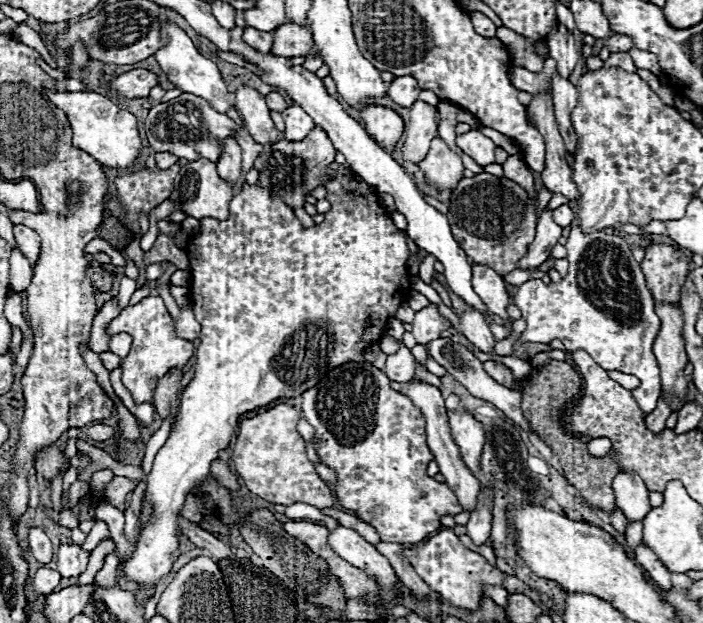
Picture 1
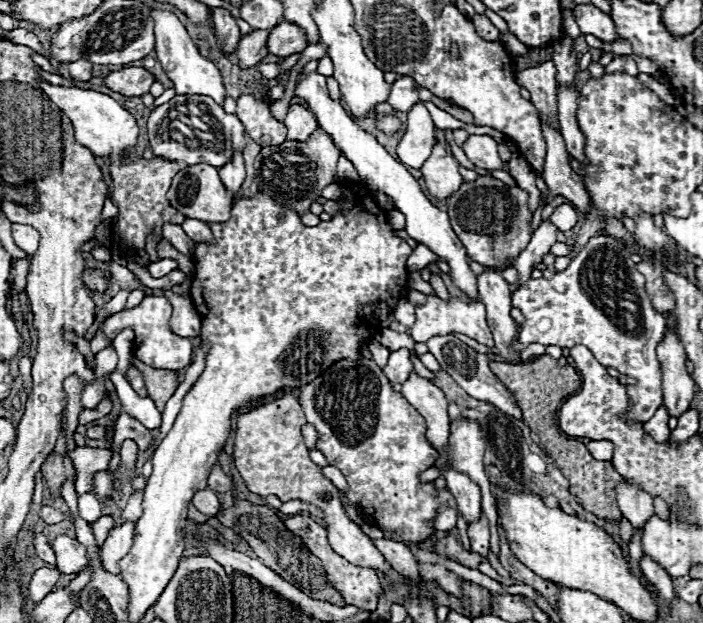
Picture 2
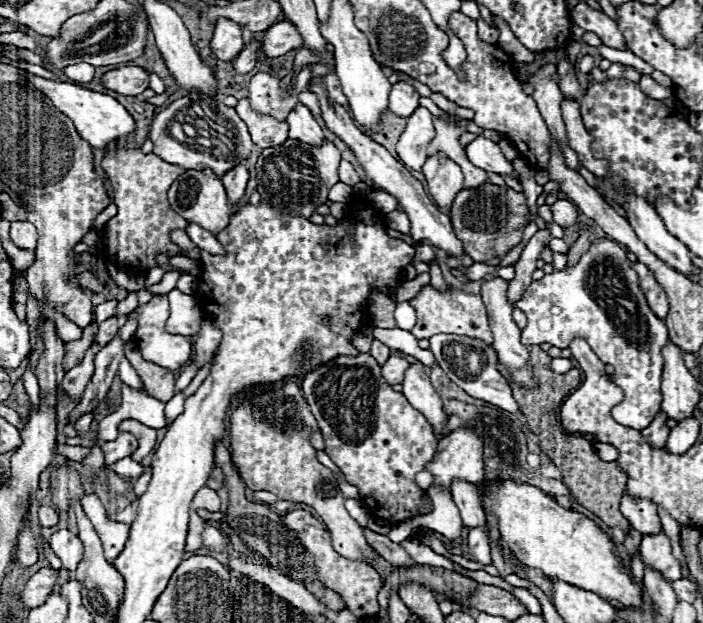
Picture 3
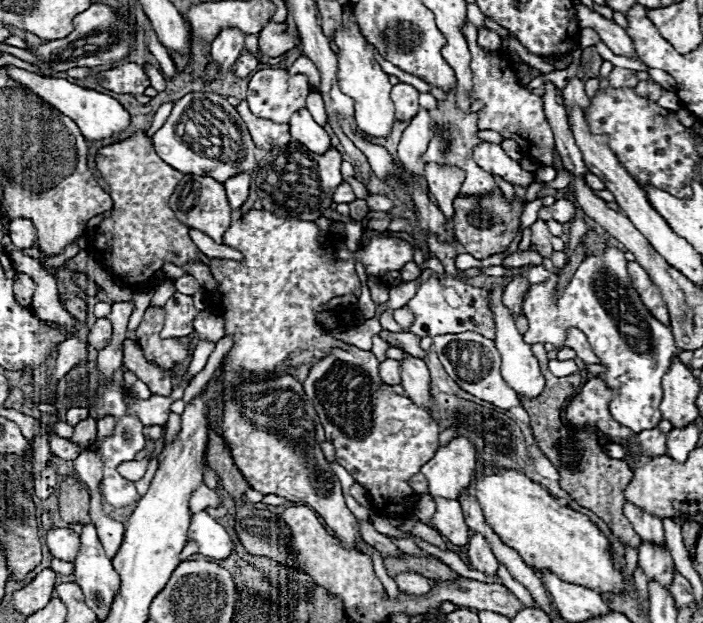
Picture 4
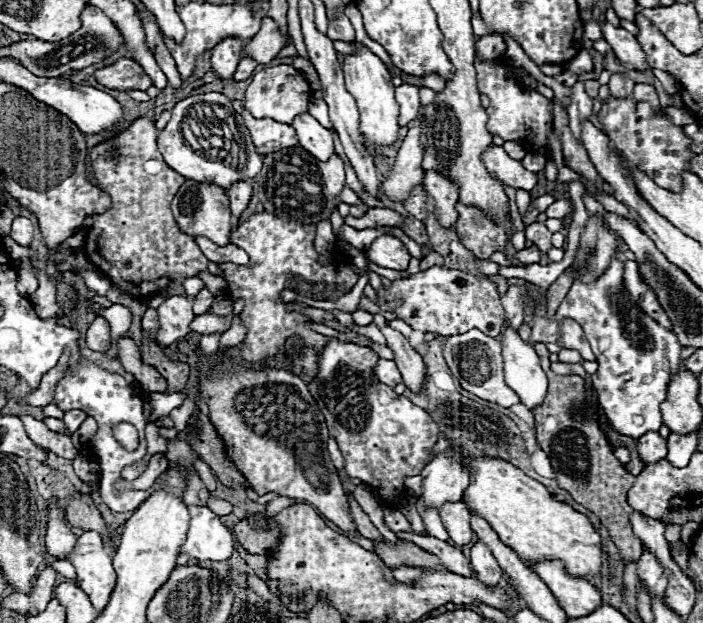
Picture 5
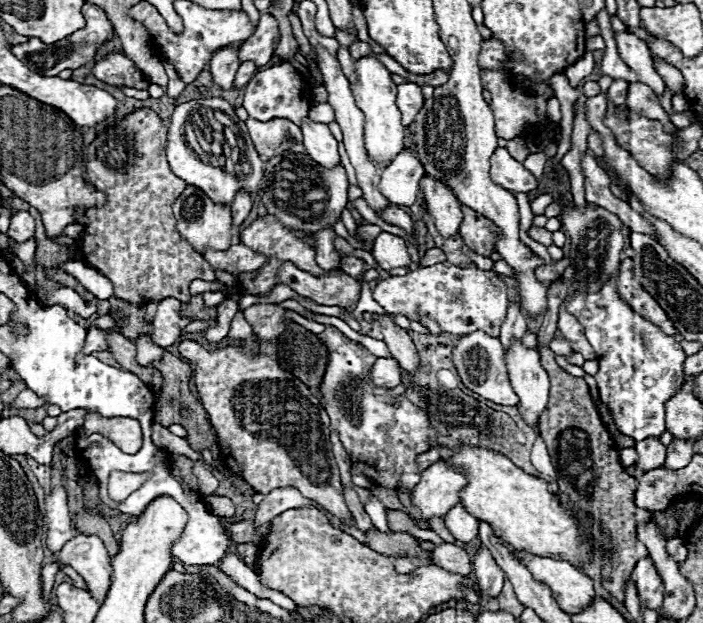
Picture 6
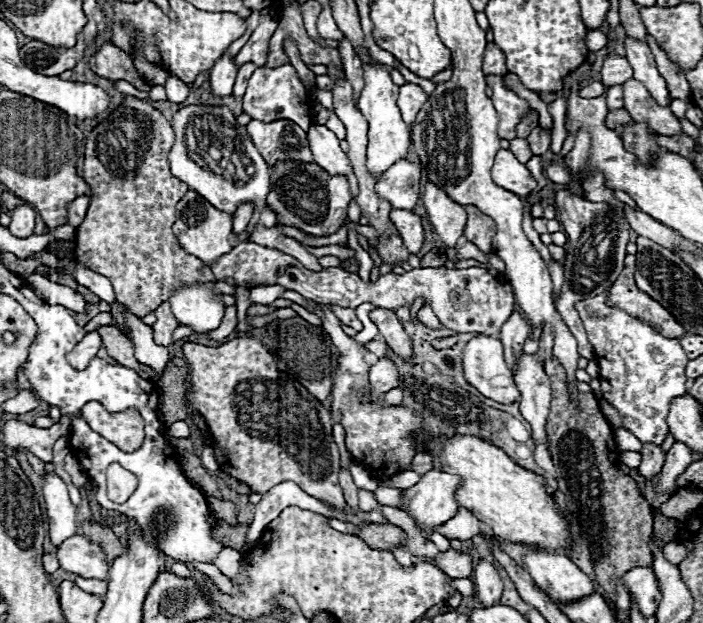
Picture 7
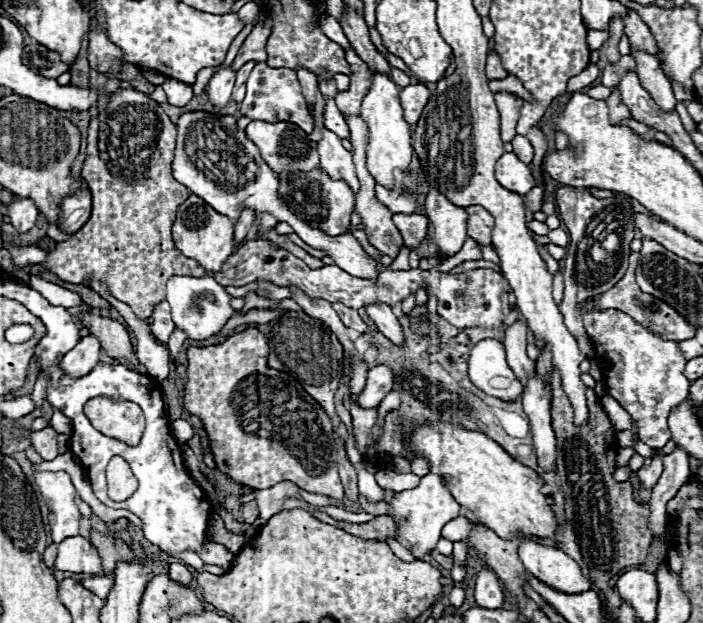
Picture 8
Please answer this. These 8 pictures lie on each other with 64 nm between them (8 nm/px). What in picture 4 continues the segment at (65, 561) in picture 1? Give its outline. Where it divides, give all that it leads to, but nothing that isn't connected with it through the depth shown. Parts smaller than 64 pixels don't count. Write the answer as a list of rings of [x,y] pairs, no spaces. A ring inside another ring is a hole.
[[[50,528],[46,532],[46,544],[54,558],[74,562],[80,548],[80,536],[70,528]]]

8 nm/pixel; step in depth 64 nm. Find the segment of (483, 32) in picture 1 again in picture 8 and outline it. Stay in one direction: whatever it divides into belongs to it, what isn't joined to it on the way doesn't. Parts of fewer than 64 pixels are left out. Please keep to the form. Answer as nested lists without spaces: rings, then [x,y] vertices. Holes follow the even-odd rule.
[[[496,52],[488,54],[488,62],[486,62],[486,76],[488,80],[502,80],[508,76],[508,72],[502,68],[500,56]]]

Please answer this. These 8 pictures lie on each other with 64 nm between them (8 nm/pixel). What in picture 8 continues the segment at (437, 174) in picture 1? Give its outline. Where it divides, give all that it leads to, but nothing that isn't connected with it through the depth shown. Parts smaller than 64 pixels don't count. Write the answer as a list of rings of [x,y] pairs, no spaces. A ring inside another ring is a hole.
[[[430,188],[426,196],[426,212],[434,226],[434,242],[438,246],[438,258],[446,260],[456,252],[460,252],[468,238],[466,210],[454,206],[446,196]]]

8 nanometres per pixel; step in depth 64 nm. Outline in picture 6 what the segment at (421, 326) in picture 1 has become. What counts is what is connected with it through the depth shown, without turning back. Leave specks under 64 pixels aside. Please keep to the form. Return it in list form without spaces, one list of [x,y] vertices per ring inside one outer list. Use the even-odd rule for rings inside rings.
[[[448,264],[416,268],[416,270],[410,270],[406,276],[390,276],[386,280],[380,280],[376,284],[376,288],[372,290],[372,296],[390,314],[404,314],[410,320],[418,320],[422,314],[430,314],[440,324],[442,332],[450,332],[456,336],[464,336],[466,332],[476,332],[476,330],[484,330],[488,336],[498,336],[500,324],[508,312],[508,302],[510,302],[508,288],[502,282],[500,274],[486,272],[476,266],[474,268],[456,268],[456,266],[448,266]]]

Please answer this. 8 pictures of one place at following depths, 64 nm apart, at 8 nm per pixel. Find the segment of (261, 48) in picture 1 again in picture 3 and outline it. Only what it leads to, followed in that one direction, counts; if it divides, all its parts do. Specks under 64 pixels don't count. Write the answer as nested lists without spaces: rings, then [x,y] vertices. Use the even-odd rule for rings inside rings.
[[[256,40],[254,44],[246,46],[238,56],[236,56],[236,62],[234,62],[234,68],[238,74],[246,74],[250,72],[254,66],[256,66],[256,50],[260,50],[260,40]]]

